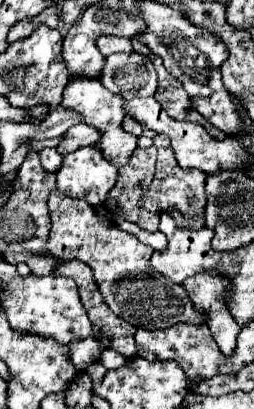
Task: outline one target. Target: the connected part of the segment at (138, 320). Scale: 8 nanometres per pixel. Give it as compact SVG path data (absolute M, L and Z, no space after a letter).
M54 191L48 199L48 207L52 222L46 245L48 255L36 255L36 269L30 269L34 275L50 275L58 261L80 259L92 267L94 279L108 307L130 325L144 329L168 329L170 325L184 321L198 325L204 323L204 315L192 309L182 285L176 285L148 269L148 257L154 251L152 247L142 245L134 235L118 229L114 221L100 217L86 201L72 201L60 191Z

